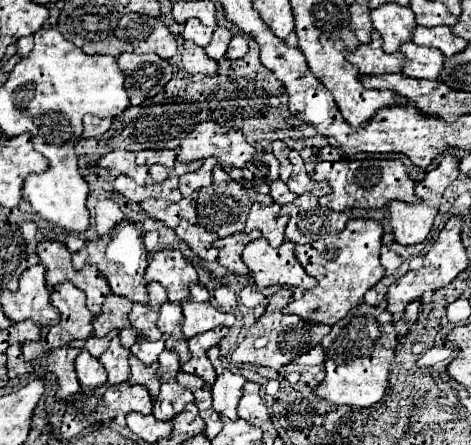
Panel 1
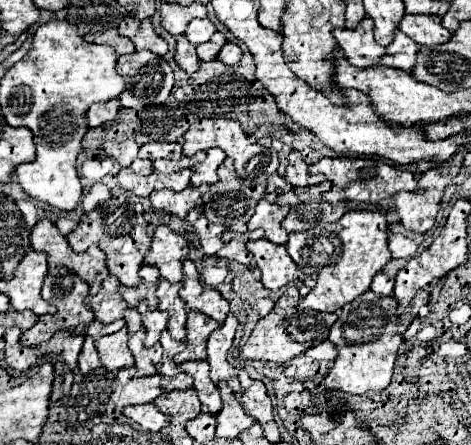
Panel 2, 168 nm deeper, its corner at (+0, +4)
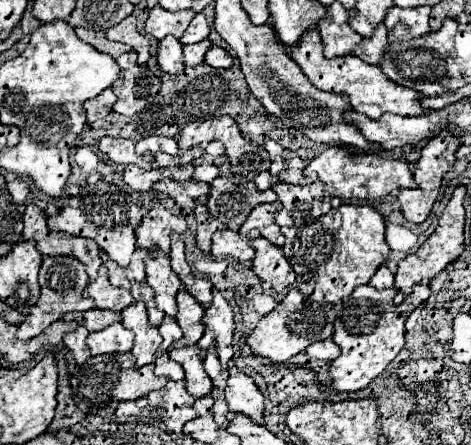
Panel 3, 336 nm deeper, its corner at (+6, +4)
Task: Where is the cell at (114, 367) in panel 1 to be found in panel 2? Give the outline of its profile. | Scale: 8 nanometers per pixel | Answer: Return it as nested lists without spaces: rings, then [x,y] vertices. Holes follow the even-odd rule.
[[[126,327],[116,331],[114,335],[104,335],[96,341],[96,349],[100,353],[102,365],[108,371],[118,371],[134,365],[134,357],[128,349],[128,333]]]

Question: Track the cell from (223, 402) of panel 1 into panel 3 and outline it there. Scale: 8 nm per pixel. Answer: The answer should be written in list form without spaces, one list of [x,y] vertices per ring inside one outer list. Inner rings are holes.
[[[212,291],[214,299],[212,303],[206,307],[202,323],[204,323],[204,335],[198,341],[200,349],[202,349],[202,357],[206,355],[208,347],[214,345],[218,349],[218,357],[222,367],[228,367],[228,361],[232,359],[232,335],[234,335],[234,313],[232,307],[228,305],[228,301],[222,297],[220,291]]]

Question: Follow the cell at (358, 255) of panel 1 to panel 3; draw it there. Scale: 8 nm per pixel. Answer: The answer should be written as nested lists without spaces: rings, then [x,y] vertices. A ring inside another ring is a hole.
[[[340,205],[304,227],[282,227],[286,237],[284,253],[322,253],[324,263],[316,269],[316,289],[308,297],[314,303],[336,303],[348,297],[358,285],[372,279],[376,269],[388,259],[390,247],[384,239],[384,217],[372,207]]]

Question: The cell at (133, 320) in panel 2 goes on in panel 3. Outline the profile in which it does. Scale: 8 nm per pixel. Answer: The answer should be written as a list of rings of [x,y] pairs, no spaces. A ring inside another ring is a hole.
[[[103,263],[98,270],[96,281],[92,281],[86,289],[84,295],[90,297],[90,291],[96,291],[96,307],[98,309],[112,309],[112,311],[122,311],[128,305],[134,303],[134,297],[130,289],[120,289],[112,287],[108,283],[108,269]]]

